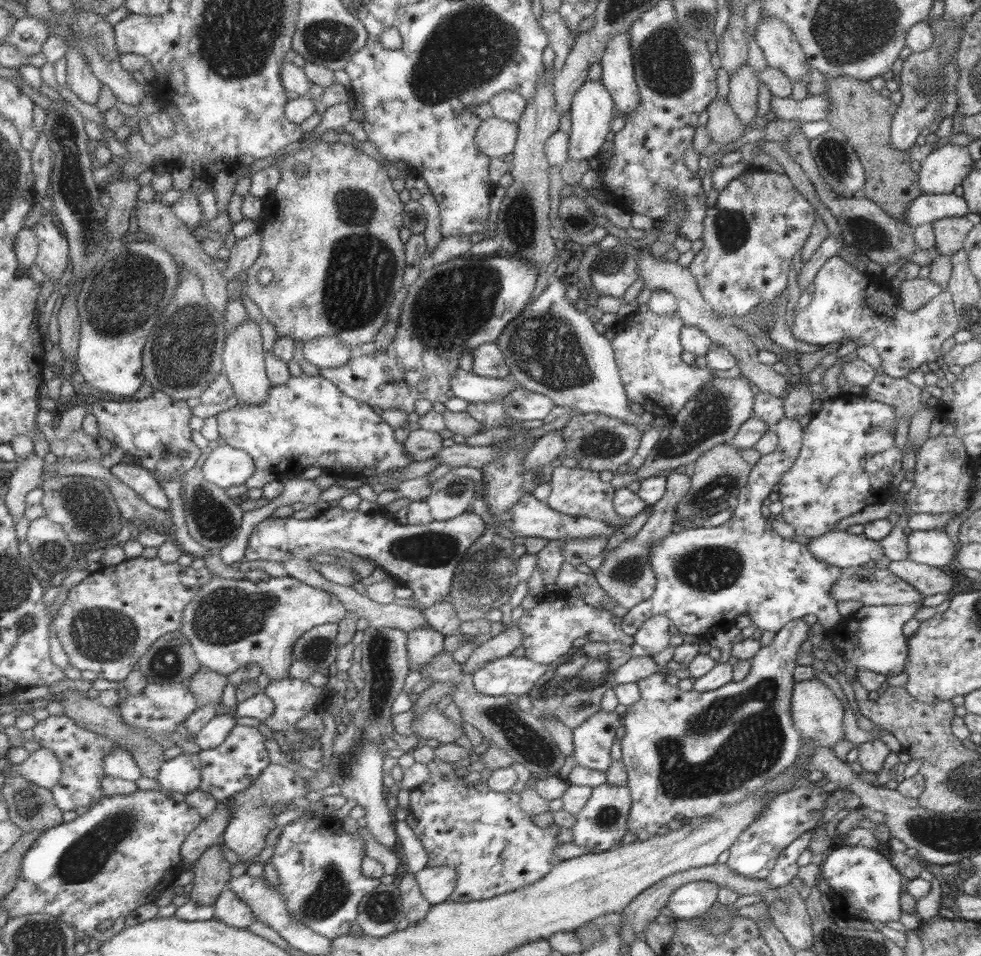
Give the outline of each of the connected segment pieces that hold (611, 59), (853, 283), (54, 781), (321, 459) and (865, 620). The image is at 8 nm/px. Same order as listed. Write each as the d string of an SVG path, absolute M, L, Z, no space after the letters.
M626 32L616 34L607 43L600 64L600 81L609 93L614 107L620 110L622 115L633 112L639 102L639 93Z
M838 254L831 256L831 259L819 268L812 284L815 290L811 303L801 312L793 314L793 326L789 328L793 339L825 349L833 349L845 342L871 346L880 357L882 372L893 378L903 378L923 362L935 361L940 355L941 344L949 337L953 337L959 329L952 297L948 291L937 294L927 304L913 312L905 312L899 307L897 293L891 290L889 282L881 280L881 276L878 275L860 273L855 266L849 265L849 262L845 262Z
M40 748L30 754L25 761L15 765L11 769L11 774L23 776L23 778L35 782L37 786L52 790L61 781L63 764L53 750Z
M301 373L299 376L290 376L283 384L271 385L270 389L267 389L267 400L265 402L261 402L261 404L243 404L243 402L237 402L235 406L231 406L231 408L215 414L215 419L217 420L216 429L218 430L218 436L223 439L225 444L231 446L231 448L246 452L253 461L254 470L267 470L267 472L272 472L279 478L285 476L299 477L301 470L305 470L307 466L313 465L325 468L325 470L329 470L329 473L331 472L338 476L347 476L349 474L355 474L357 476L357 474L361 474L361 476L365 477L378 477L382 474L391 473L395 468L398 468L400 471L401 468L412 462L404 454L402 443L394 439L394 430L383 422L379 413L375 413L367 404L345 396L330 380L319 375L307 376L305 373Z
M921 602L895 606L865 606L844 616L829 637L832 642L832 654L842 669L842 660L849 660L857 669L864 668L883 674L886 677L899 674L907 656L906 637L901 633L901 626L913 618Z

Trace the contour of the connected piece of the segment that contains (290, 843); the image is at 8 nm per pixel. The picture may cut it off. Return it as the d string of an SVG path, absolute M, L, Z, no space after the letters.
M302 817L283 826L270 859L279 876L277 890L285 898L286 909L296 923L329 940L349 934L349 927L356 922L359 901L380 884L377 880L362 876L360 864L363 857L361 837L357 833L343 832L341 821L337 817Z

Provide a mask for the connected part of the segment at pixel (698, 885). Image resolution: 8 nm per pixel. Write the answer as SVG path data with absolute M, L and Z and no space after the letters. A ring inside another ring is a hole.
M689 882L683 886L679 886L679 889L675 889L675 891L671 893L671 897L667 899L666 908L672 912L673 918L692 919L701 917L705 915L708 908L716 902L717 892L718 887L713 882Z

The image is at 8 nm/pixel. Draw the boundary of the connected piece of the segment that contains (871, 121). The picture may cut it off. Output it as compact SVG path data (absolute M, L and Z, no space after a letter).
M824 76L823 82L822 95L830 102L831 108L825 118L828 126L845 135L864 168L865 182L860 195L876 202L898 223L906 224L905 207L912 198L917 198L922 192L918 187L918 174L909 167L909 153L907 150L896 149L890 143L890 122L896 113L897 105L869 87L868 81L843 76Z

